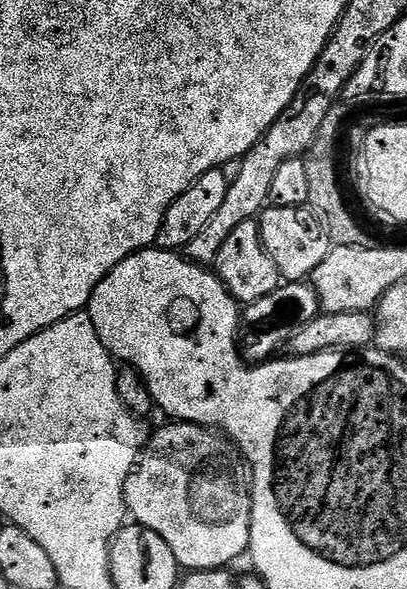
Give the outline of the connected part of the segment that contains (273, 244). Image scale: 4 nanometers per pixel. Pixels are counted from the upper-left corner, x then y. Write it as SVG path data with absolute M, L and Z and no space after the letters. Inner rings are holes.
M268 207L258 218L259 230L269 259L277 263L280 278L287 283L303 283L331 250L331 237L318 213L310 207Z

